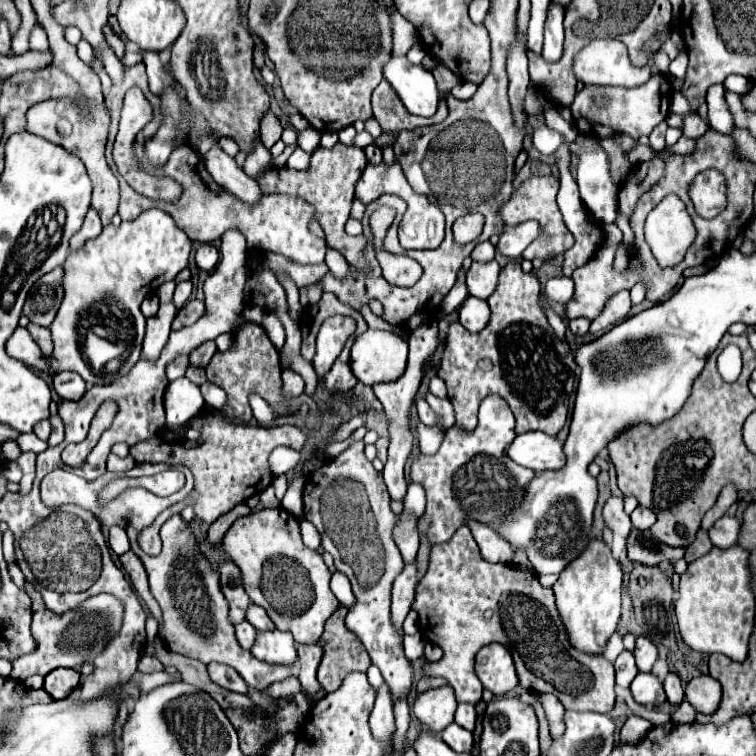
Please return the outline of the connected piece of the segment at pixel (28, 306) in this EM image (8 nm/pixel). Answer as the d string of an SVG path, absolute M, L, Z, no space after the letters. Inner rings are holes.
M56 267L34 283L24 303L24 315L36 325L50 327L62 303L62 295L62 267Z

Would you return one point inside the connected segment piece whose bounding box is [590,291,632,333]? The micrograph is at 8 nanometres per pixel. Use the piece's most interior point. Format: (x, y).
(617, 308)

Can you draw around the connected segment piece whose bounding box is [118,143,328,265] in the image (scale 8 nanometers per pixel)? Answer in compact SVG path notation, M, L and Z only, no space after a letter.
M188 143L174 147L168 161L160 169L162 169L162 175L170 175L174 181L182 183L184 187L182 199L178 199L176 203L148 199L136 193L126 181L120 179L118 213L122 221L134 221L142 211L156 207L156 209L170 213L178 229L182 229L192 241L210 243L218 239L224 231L238 229L246 237L248 249L272 251L272 253L284 255L286 259L298 265L314 265L314 263L324 261L328 247L324 241L320 241L308 231L308 221L314 219L314 209L306 201L292 197L292 195L284 195L284 193L262 193L258 203L244 203L242 199L238 199L236 195L232 195L230 191L214 183L214 179L204 169L200 153Z

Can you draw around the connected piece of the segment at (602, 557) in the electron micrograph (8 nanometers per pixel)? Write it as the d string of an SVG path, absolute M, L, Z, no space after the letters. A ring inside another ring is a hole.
M592 539L590 547L582 551L582 555L560 573L554 593L556 607L564 629L568 633L568 641L574 649L588 655L602 655L610 635L616 631L620 619L620 591L622 589L622 569L620 563L612 557L606 543Z

